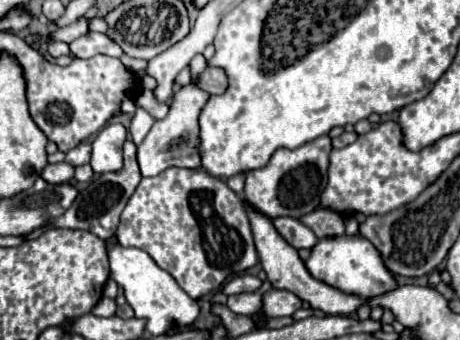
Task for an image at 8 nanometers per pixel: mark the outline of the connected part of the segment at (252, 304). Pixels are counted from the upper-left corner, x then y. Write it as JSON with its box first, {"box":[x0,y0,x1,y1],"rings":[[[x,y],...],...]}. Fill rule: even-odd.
{"box":[226,281,272,315],"rings":[[[264,281],[264,285],[258,289],[258,291],[252,291],[252,293],[238,293],[238,295],[230,295],[228,301],[226,301],[226,307],[232,309],[234,313],[238,315],[252,315],[260,309],[260,303],[262,303],[262,293],[270,291],[272,285],[268,281]]]}

